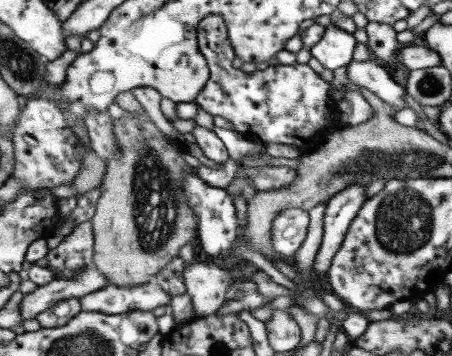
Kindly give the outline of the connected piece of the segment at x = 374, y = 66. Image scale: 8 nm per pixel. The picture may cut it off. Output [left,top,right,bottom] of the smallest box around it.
[348,60,410,110]

